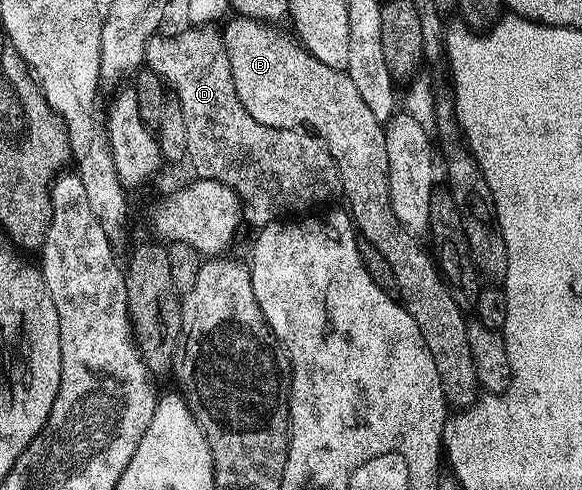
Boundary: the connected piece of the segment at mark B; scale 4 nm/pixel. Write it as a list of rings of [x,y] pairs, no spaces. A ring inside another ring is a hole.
[[[239,16],[233,19],[224,30],[224,46],[228,50],[234,92],[242,108],[246,108],[246,112],[250,112],[250,116],[254,116],[258,124],[266,124],[270,128],[279,130],[307,128],[323,142],[324,148],[330,152],[332,161],[340,169],[340,189],[343,201],[348,201],[347,213],[351,214],[359,237],[374,248],[378,248],[378,252],[382,252],[382,257],[390,263],[396,281],[395,293],[410,312],[410,316],[414,316],[418,328],[422,328],[422,340],[426,340],[426,348],[430,348],[430,356],[434,356],[434,364],[438,364],[438,376],[444,385],[445,395],[453,407],[470,406],[478,396],[478,383],[474,356],[470,352],[468,339],[469,319],[464,318],[460,312],[461,303],[452,297],[452,292],[448,289],[447,281],[440,273],[433,255],[425,247],[424,251],[416,239],[419,237],[413,231],[407,230],[398,220],[398,216],[394,216],[388,187],[388,157],[384,126],[363,102],[358,87],[354,85],[354,80],[350,80],[347,72],[322,64],[321,60],[316,59],[295,39],[290,40],[276,32],[273,25]]]

